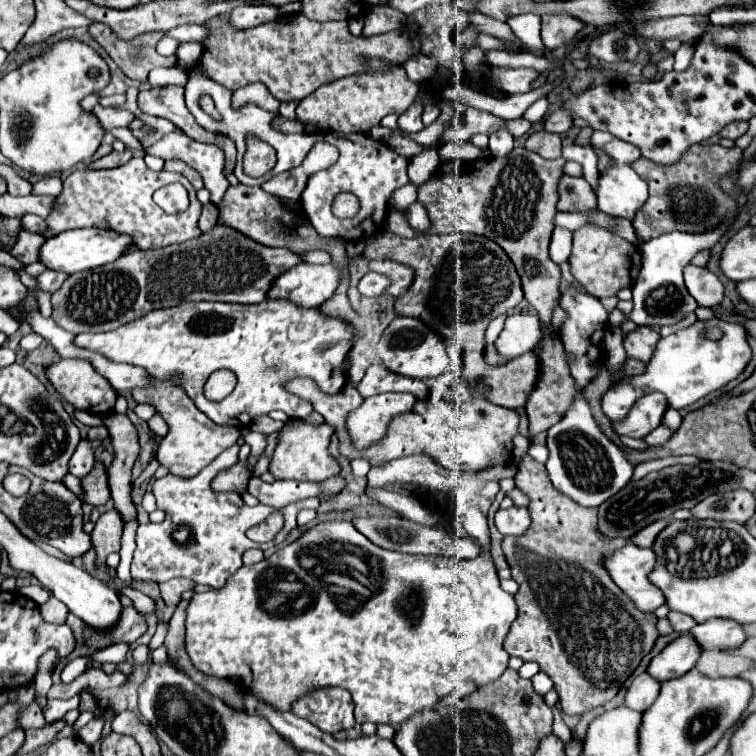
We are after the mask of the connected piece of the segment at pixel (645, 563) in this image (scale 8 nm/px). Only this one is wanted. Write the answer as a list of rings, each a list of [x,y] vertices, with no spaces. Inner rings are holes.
[[[628,543],[608,557],[604,565],[614,583],[636,603],[640,611],[656,611],[666,603],[664,593],[648,579],[652,567],[656,565],[656,553],[652,549]]]

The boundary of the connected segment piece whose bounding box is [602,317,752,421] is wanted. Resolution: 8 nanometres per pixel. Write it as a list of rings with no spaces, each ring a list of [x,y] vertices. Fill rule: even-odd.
[[[716,317],[708,321],[696,321],[694,325],[670,335],[662,337],[652,361],[646,365],[646,373],[638,377],[626,377],[622,383],[616,387],[608,389],[604,399],[602,399],[602,409],[608,419],[624,419],[628,411],[632,409],[634,401],[650,391],[660,391],[666,395],[668,405],[674,409],[686,409],[698,399],[720,391],[726,387],[732,379],[742,375],[746,369],[748,361],[752,359],[752,349],[748,345],[748,335],[744,331],[742,323],[726,323]],[[708,327],[720,327],[722,329],[722,339],[720,341],[710,341],[702,333]]]

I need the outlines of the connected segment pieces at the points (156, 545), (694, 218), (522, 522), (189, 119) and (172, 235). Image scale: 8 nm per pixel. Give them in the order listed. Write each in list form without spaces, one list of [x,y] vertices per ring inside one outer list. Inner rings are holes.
[[[228,447],[222,451],[210,465],[206,465],[196,477],[192,479],[180,479],[176,475],[166,475],[162,479],[156,479],[152,485],[152,491],[158,501],[158,509],[166,513],[162,523],[148,523],[140,525],[136,533],[136,551],[132,559],[132,577],[134,579],[146,579],[164,583],[174,577],[188,577],[194,583],[204,583],[214,589],[224,587],[226,579],[234,575],[242,567],[242,555],[248,549],[270,549],[280,545],[288,533],[296,527],[296,515],[300,509],[318,509],[318,499],[306,499],[300,503],[290,503],[280,513],[284,515],[284,527],[270,543],[254,543],[246,537],[246,531],[264,521],[270,513],[276,509],[256,505],[248,507],[238,493],[226,491],[218,493],[212,491],[210,483],[214,475],[218,475],[224,469],[230,469],[238,461],[240,447]]]
[[[694,145],[688,149],[688,155],[680,159],[680,163],[672,165],[658,165],[640,157],[636,163],[632,163],[632,169],[648,183],[650,197],[632,219],[634,233],[642,241],[670,231],[702,233],[720,223],[720,219],[732,215],[736,203],[720,191],[720,177],[730,173],[732,167],[738,167],[740,157],[742,149],[724,149],[720,145]]]
[[[510,507],[506,511],[496,513],[494,525],[504,537],[520,537],[530,527],[530,513],[526,507]]]
[[[166,85],[166,87],[152,87],[146,91],[140,91],[138,95],[138,105],[144,113],[156,115],[156,117],[164,117],[168,121],[172,121],[178,129],[182,129],[188,137],[202,141],[202,143],[214,143],[220,145],[220,149],[224,151],[224,163],[226,163],[226,173],[230,173],[230,169],[236,163],[236,147],[234,143],[224,137],[224,135],[216,135],[210,133],[206,129],[202,129],[194,117],[190,115],[190,111],[184,105],[184,87],[180,85]]]
[[[142,155],[132,157],[126,165],[116,169],[74,171],[66,179],[66,189],[68,189],[68,201],[60,201],[52,211],[52,215],[46,219],[48,233],[52,235],[66,229],[100,227],[100,229],[112,229],[112,231],[130,235],[138,249],[168,247],[172,243],[182,243],[200,235],[198,217],[200,217],[202,205],[196,199],[196,191],[190,185],[190,181],[180,173],[148,169]],[[168,183],[182,183],[186,187],[190,195],[190,207],[184,213],[168,215],[152,201],[152,193]]]

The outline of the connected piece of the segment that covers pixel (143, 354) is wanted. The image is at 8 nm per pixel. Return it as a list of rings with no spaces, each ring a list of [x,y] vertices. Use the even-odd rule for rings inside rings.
[[[266,299],[258,305],[182,303],[172,309],[150,311],[116,331],[76,335],[74,343],[98,351],[114,363],[144,367],[158,379],[172,375],[214,423],[247,427],[256,417],[274,409],[284,411],[292,419],[306,419],[312,413],[310,401],[294,401],[294,395],[284,389],[284,383],[294,375],[314,379],[328,395],[338,393],[346,383],[342,365],[352,349],[352,339],[354,327],[340,317],[330,317],[312,307],[304,309],[284,299]],[[322,343],[334,343],[334,347],[318,351]],[[218,369],[230,369],[238,383],[224,401],[212,403],[202,395],[202,387],[208,375]]]

